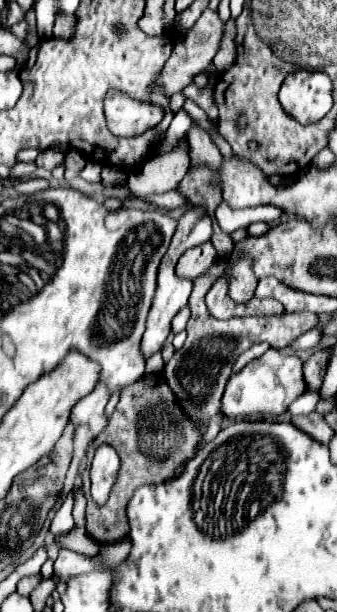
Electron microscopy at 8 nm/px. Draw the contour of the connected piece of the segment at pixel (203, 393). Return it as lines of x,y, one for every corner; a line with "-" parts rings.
244,257
237,261
237,264
231,264
229,258
220,258
216,260
215,266
209,268
207,274
199,276
193,282
193,292
189,298
191,306
191,320
187,324
187,340
181,350
173,354
173,358
165,364
163,368
163,378
171,386
177,404
195,420
199,426
207,426
209,420
219,412
219,402
225,390
225,384
231,376
233,364
237,356
247,350
255,342
269,342
269,346
283,350
289,348
303,332
307,332
311,326
317,324
317,316
309,312
301,314
281,314
281,316
267,316
267,318
233,318
233,320
215,320
209,316
209,310
205,306
205,294
209,292
209,286
224,275
229,277
229,294
233,300
251,300
253,290
257,286
257,278
251,270
251,258

